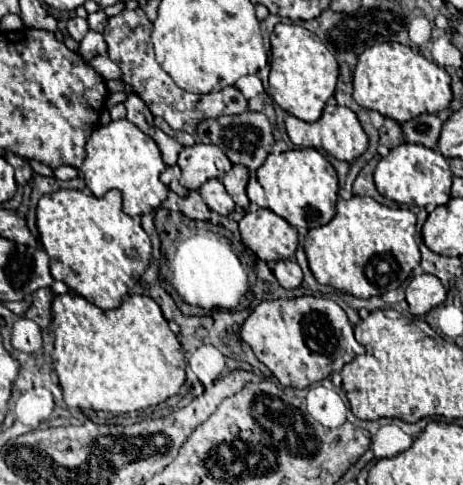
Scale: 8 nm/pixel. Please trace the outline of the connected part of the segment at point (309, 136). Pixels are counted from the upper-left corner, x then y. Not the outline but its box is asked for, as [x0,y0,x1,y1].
[285,105,367,163]

